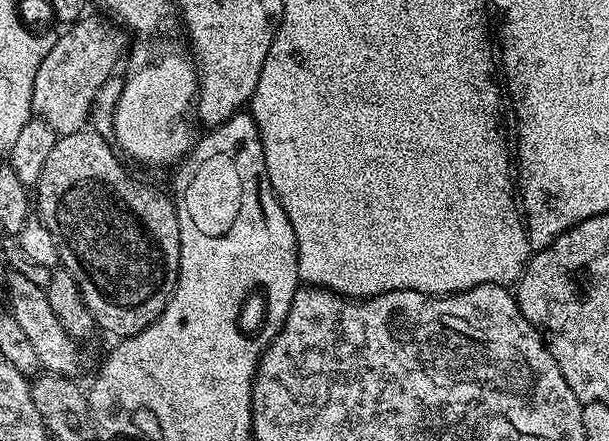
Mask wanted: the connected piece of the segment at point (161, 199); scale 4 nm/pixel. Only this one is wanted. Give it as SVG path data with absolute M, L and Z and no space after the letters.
M83 130L76 134L59 136L56 146L52 146L52 151L48 153L48 159L44 162L44 174L40 174L36 185L36 212L43 224L52 226L52 231L59 243L58 255L70 260L74 260L72 271L78 277L78 285L82 291L82 297L86 303L86 308L92 314L95 325L99 329L111 332L114 338L125 338L135 336L138 332L151 324L164 310L168 298L174 293L174 287L178 281L178 267L180 266L180 226L178 225L178 210L175 201L170 201L162 192L157 192L154 188L145 188L142 184L137 184L128 173L122 169L122 164L118 161L119 153L112 147L111 141L101 136L98 132Z

